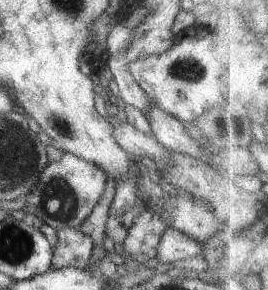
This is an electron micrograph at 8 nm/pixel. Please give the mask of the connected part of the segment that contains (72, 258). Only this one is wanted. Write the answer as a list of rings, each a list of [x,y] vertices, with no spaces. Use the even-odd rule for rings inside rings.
[[[63,228],[57,231],[58,243],[53,252],[51,266],[56,270],[66,267],[86,270],[94,253],[91,237],[80,228]]]

